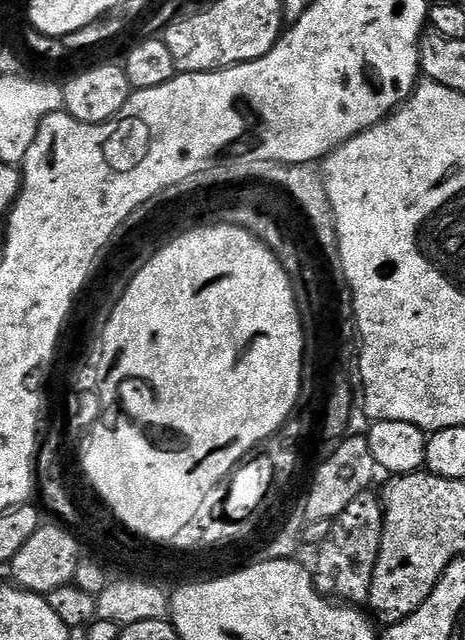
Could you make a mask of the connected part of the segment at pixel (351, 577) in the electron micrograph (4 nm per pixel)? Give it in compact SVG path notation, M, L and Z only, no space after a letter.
M363 494L357 496L348 506L348 510L344 510L335 518L334 529L332 534L328 534L328 538L324 538L324 542L317 545L318 561L312 567L312 575L314 585L318 587L321 596L333 598L338 602L362 602L358 600L369 601L374 590L374 571L376 570L376 562L380 558L380 546L382 545L382 535L386 529L386 513L384 504L381 499L378 500L371 494Z

